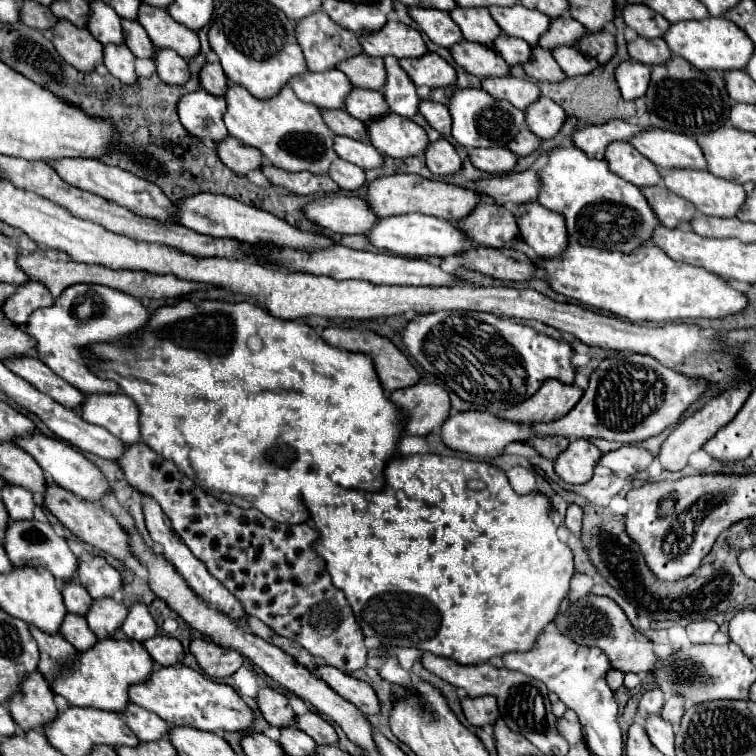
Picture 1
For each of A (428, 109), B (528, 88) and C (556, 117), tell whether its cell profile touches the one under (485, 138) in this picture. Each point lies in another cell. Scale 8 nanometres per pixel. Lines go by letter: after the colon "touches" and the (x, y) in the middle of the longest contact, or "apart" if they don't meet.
A: touches (451, 119)
B: touches (502, 99)
C: touches (525, 119)

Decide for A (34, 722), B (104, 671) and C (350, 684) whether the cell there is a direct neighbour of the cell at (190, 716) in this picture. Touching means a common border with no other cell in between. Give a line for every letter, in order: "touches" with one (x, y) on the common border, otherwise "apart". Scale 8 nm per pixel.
A: apart
B: touches (138, 683)
C: apart

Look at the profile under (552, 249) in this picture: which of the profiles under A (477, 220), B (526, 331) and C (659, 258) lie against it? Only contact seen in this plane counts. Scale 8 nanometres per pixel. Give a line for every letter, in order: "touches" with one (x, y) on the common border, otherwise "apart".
A: touches (517, 224)
B: apart
C: touches (557, 258)

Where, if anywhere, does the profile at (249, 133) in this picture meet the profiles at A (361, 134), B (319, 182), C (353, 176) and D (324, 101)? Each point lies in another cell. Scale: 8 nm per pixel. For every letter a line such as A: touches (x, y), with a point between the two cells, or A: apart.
A: touches (326, 123)
B: touches (295, 172)
C: touches (331, 166)
D: touches (302, 99)

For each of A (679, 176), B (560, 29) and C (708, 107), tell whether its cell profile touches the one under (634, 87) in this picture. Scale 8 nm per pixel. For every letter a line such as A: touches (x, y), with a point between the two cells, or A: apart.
A: apart
B: apart
C: touches (649, 82)

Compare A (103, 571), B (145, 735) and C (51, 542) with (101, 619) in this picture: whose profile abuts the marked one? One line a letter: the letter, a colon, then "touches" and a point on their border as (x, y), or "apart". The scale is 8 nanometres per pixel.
A: touches (106, 598)
B: apart
C: apart

